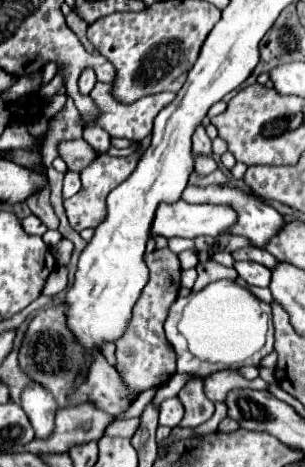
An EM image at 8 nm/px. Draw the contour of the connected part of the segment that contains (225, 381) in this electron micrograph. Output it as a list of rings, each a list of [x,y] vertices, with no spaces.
[[[222,370],[204,380],[204,392],[212,402],[222,402],[230,390],[238,388],[266,391],[268,383],[261,378],[247,380],[238,370]]]

